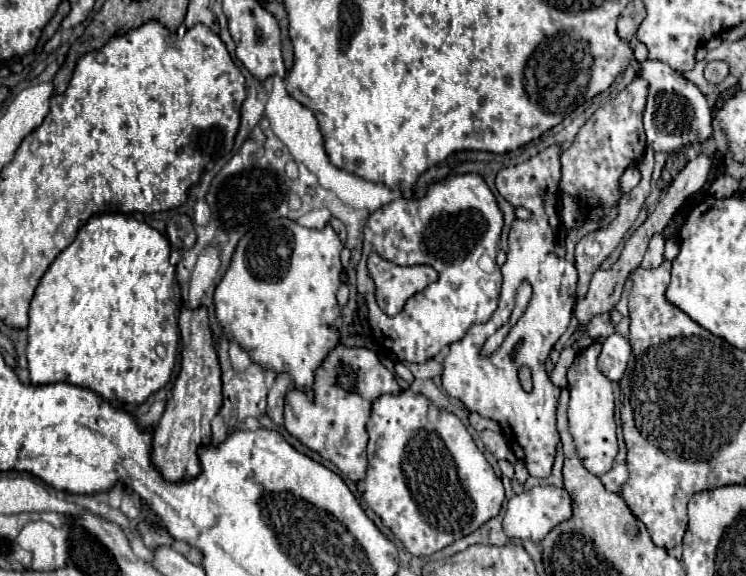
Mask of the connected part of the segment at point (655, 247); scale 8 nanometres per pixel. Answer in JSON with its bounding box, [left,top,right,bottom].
[643,235,665,269]

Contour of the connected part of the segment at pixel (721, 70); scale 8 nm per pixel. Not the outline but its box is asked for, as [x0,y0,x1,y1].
[705,61,729,85]

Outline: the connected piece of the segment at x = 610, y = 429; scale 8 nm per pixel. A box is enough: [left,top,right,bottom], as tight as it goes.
[567,343,617,475]

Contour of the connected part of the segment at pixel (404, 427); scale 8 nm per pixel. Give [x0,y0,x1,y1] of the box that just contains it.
[357,389,505,557]

